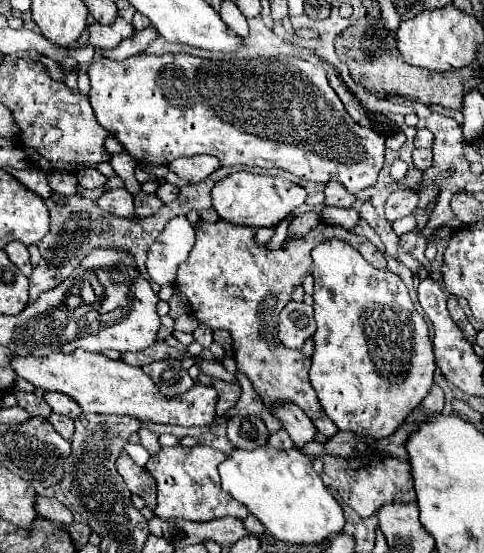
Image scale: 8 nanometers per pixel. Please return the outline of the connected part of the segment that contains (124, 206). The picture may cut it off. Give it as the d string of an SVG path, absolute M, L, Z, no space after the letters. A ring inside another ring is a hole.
M117 188L117 190L107 190L103 192L103 196L97 200L97 204L101 206L101 210L115 214L115 216L123 216L123 218L133 218L135 210L133 210L133 196L127 192L127 188Z

